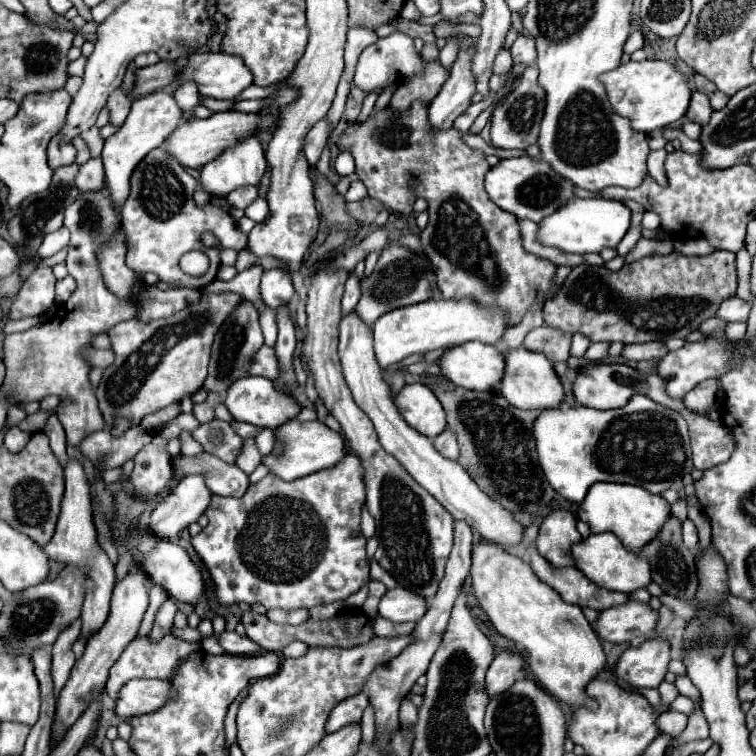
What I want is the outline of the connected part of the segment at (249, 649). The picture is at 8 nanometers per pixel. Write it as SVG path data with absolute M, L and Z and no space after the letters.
M225 630L219 636L219 644L225 648L227 654L233 654L233 656L255 656L261 652L259 644L251 642L251 638L239 636L237 632L229 632L229 630Z

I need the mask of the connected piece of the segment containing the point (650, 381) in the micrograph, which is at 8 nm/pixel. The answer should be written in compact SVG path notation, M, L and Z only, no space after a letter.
M647 374L647 376L645 376L645 382L647 382L647 392L645 392L645 394L647 394L653 402L659 402L661 406L667 406L667 408L671 408L671 410L683 410L683 408L685 408L681 402L671 400L671 398L663 392L663 382L659 380L657 374Z

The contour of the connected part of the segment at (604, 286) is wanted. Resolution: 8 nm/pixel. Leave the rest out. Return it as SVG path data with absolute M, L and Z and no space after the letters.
M715 250L707 256L681 256L671 252L667 256L647 256L633 264L625 264L621 270L611 272L605 266L575 266L565 278L563 288L545 302L543 318L549 326L557 326L569 334L583 334L591 342L651 342L667 338L685 338L699 328L701 322L713 318L719 310L721 300L733 296L737 290L735 254Z

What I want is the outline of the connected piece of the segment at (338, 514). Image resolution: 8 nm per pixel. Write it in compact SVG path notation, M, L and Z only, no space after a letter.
M355 452L347 454L345 460L341 460L335 468L327 468L323 472L315 472L309 476L303 476L293 482L285 482L277 476L265 476L257 484L251 484L249 490L241 498L223 498L223 496L213 496L211 506L207 508L207 518L209 524L191 538L191 544L199 558L203 560L205 568L209 570L209 576L215 584L215 600L221 606L233 606L233 604L263 604L265 608L313 608L317 604L329 604L337 600L345 600L347 596L355 594L367 580L369 580L369 560L365 556L365 536L361 534L359 522L361 522L361 510L365 506L365 482L363 482L363 466L361 458L355 456Z

